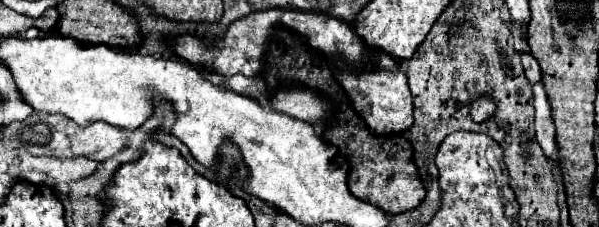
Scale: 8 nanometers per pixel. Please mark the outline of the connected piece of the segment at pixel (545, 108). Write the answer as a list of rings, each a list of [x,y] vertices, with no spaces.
[[[543,83],[533,85],[533,95],[535,95],[535,139],[545,151],[545,155],[557,163],[559,157],[557,157],[557,143],[555,143],[555,125],[551,119],[551,105],[547,101]]]

